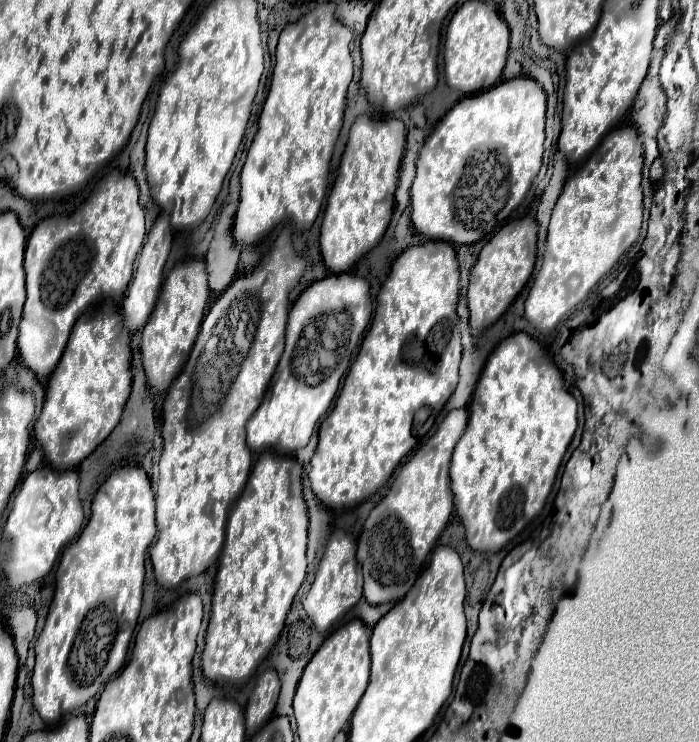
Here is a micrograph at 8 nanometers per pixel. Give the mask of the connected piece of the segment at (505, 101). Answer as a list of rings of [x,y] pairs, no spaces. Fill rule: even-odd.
[[[530,77],[504,81],[488,91],[458,101],[436,125],[416,159],[416,177],[410,189],[412,223],[418,233],[448,243],[476,243],[492,233],[524,199],[542,165],[546,93]]]

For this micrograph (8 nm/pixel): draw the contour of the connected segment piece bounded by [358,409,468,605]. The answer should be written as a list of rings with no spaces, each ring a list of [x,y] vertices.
[[[452,409],[438,425],[438,431],[400,467],[390,493],[370,511],[358,541],[358,563],[364,573],[364,599],[370,605],[400,601],[412,589],[424,569],[428,553],[450,521],[454,509],[448,475],[450,457],[466,423],[468,409]]]

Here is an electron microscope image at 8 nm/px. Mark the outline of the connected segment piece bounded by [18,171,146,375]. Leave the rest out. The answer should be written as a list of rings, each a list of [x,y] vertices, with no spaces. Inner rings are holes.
[[[116,171],[112,175],[108,175],[96,189],[94,193],[88,197],[88,201],[80,207],[78,213],[70,215],[70,217],[48,217],[44,221],[40,221],[36,225],[36,229],[32,231],[30,239],[28,239],[28,245],[26,245],[26,261],[24,261],[24,269],[26,269],[26,291],[28,291],[28,299],[26,299],[26,305],[24,305],[24,315],[22,315],[22,323],[20,323],[20,335],[18,335],[18,351],[20,351],[20,357],[24,361],[24,365],[28,369],[32,369],[36,375],[50,375],[54,371],[54,367],[58,365],[60,357],[62,357],[62,351],[68,343],[68,337],[70,337],[70,331],[72,331],[72,325],[76,323],[76,319],[82,315],[82,311],[86,309],[88,303],[92,303],[96,297],[104,295],[104,297],[114,297],[114,299],[122,299],[124,297],[124,291],[132,279],[132,267],[134,267],[134,259],[138,255],[138,251],[142,249],[144,245],[144,237],[146,237],[146,219],[144,219],[144,211],[138,203],[138,185],[136,185],[136,179],[130,175],[130,173],[122,173],[122,171]]]

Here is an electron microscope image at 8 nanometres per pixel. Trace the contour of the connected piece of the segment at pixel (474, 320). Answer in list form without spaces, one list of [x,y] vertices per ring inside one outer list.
[[[532,217],[510,221],[480,251],[480,257],[470,271],[468,285],[470,331],[474,335],[496,323],[500,315],[508,309],[508,305],[516,299],[516,295],[522,291],[522,287],[528,283],[536,263],[536,233],[538,225]]]

